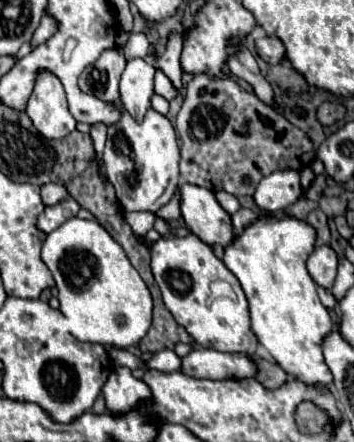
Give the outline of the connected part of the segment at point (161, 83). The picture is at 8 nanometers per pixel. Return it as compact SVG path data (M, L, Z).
M157 70L157 74L154 76L154 92L161 94L163 98L171 100L177 96L177 90L173 88L173 84L169 82L169 78L163 74L163 70Z

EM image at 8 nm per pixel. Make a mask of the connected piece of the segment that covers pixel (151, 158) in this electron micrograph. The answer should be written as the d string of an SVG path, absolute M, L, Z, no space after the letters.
M153 108L145 112L143 122L137 122L127 110L123 110L119 122L111 124L107 130L103 162L109 182L115 186L117 200L127 212L157 212L173 198L179 182L179 146L173 124Z

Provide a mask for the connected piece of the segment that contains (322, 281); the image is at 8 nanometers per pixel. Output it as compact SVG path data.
M319 246L307 260L307 270L315 284L331 288L337 276L337 252L331 246Z

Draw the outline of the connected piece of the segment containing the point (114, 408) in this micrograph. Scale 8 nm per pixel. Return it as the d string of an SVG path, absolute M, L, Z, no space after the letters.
M115 368L103 386L103 396L107 410L113 414L123 414L139 406L143 398L151 398L151 390L143 380L131 376L129 368Z

